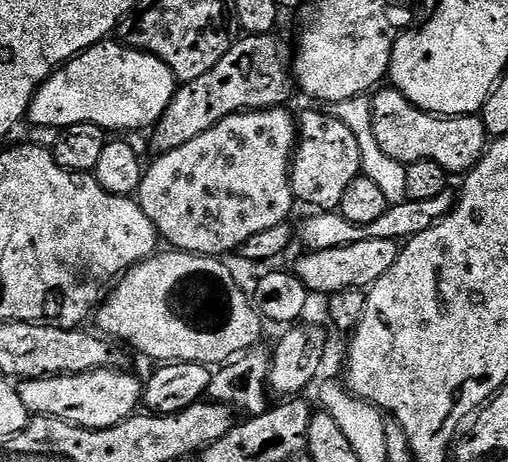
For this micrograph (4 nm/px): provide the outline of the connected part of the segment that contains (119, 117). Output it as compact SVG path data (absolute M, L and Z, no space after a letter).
M105 41L94 44L53 71L52 76L34 93L26 119L32 127L52 126L63 129L89 123L104 128L108 133L143 132L156 126L177 90L178 81L174 73L158 57L145 51L135 51L119 41Z

